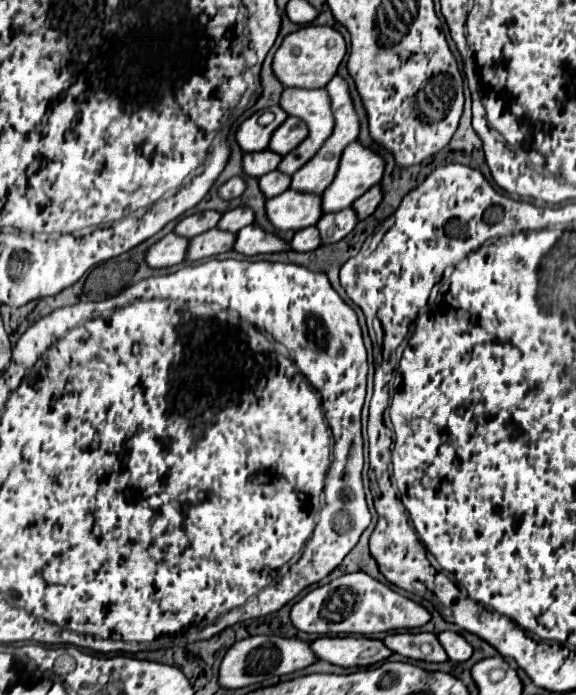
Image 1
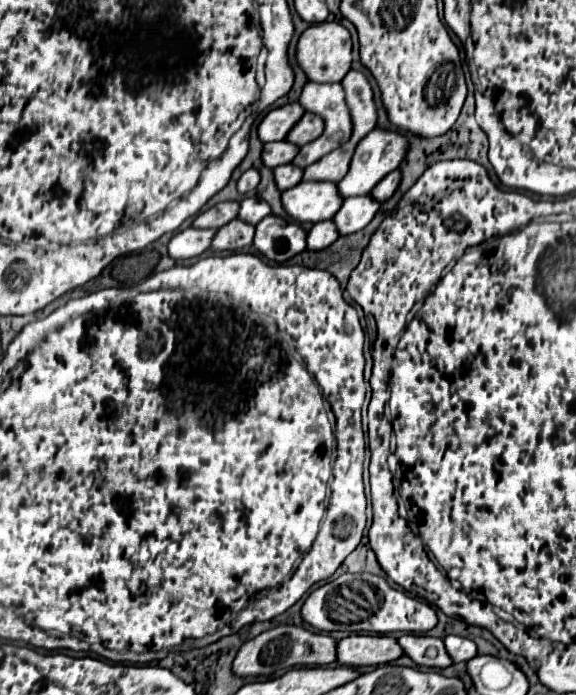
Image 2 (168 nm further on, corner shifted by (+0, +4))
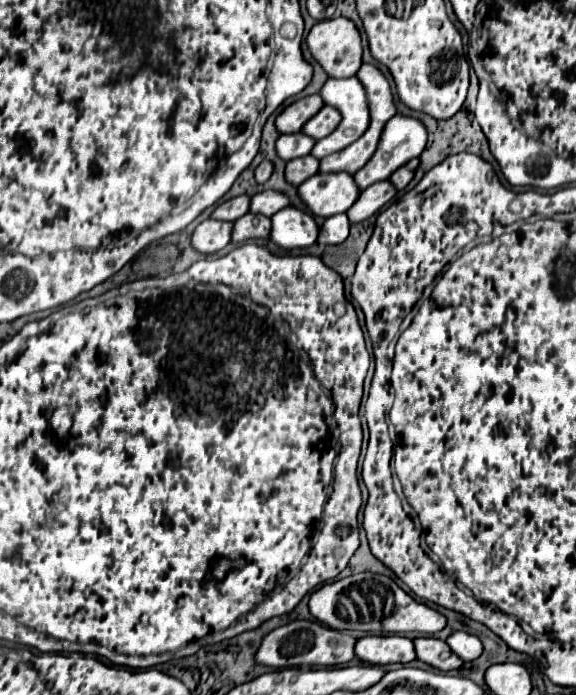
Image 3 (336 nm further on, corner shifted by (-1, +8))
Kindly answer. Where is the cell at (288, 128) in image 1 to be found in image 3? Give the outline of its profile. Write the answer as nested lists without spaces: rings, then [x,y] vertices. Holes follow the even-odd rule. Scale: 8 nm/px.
[[[323,106],[323,108],[315,114],[315,118],[311,118],[311,120],[301,128],[301,132],[307,134],[307,136],[311,136],[311,138],[315,138],[315,140],[319,140],[319,138],[329,136],[329,134],[337,128],[339,122],[341,122],[341,114],[339,114],[333,106]]]

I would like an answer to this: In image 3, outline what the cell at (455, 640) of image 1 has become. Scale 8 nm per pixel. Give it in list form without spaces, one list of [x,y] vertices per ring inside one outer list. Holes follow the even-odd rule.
[[[453,632],[449,638],[447,638],[447,644],[451,646],[451,650],[465,662],[471,662],[475,660],[481,652],[483,652],[483,646],[479,642],[477,636],[473,634],[467,634],[467,632]]]

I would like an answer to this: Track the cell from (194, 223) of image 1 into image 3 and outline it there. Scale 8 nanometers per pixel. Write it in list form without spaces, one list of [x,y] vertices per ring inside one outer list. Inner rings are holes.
[[[249,196],[231,198],[231,200],[223,202],[223,204],[219,204],[219,206],[213,210],[211,218],[221,220],[221,222],[235,222],[237,218],[241,218],[241,216],[245,216],[245,214],[249,212],[249,200],[251,200]]]

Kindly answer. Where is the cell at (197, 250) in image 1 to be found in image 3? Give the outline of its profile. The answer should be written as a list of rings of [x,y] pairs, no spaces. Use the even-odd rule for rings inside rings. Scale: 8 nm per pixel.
[[[245,214],[243,218],[233,222],[233,232],[231,232],[231,242],[241,244],[245,240],[253,238],[267,238],[271,230],[271,220],[267,216],[255,216],[255,214]]]

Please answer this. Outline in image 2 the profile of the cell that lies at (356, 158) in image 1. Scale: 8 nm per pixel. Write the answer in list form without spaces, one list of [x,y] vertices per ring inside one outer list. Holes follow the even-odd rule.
[[[374,128],[368,136],[364,136],[354,152],[354,158],[352,158],[352,164],[350,164],[350,170],[348,174],[338,182],[338,190],[344,198],[348,196],[362,196],[362,194],[370,194],[370,190],[386,176],[390,174],[392,170],[396,170],[402,160],[406,158],[408,154],[408,138],[400,132],[394,132],[394,130],[384,130],[384,128]]]

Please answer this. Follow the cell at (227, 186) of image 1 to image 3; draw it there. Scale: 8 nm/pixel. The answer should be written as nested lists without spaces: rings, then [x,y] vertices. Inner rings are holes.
[[[263,160],[263,162],[255,168],[255,180],[257,180],[259,184],[263,184],[263,182],[271,176],[271,172],[273,172],[273,164],[271,164],[269,160]]]

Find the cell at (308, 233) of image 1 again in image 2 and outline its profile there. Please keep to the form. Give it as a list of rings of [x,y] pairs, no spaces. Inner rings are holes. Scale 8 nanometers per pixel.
[[[332,220],[326,222],[318,222],[312,226],[312,230],[308,232],[308,248],[310,250],[322,250],[328,248],[332,242],[336,242],[338,238],[338,228]]]

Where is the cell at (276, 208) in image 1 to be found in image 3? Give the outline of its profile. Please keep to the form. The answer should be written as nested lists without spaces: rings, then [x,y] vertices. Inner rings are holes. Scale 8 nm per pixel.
[[[347,172],[337,174],[315,174],[307,178],[299,188],[299,198],[315,216],[335,216],[347,212],[359,196],[359,188],[353,176]]]

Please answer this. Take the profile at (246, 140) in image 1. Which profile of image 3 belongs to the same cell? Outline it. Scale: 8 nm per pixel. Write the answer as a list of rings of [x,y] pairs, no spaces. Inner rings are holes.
[[[319,94],[313,96],[305,96],[289,106],[283,108],[283,112],[275,118],[275,128],[279,134],[293,134],[299,132],[301,126],[315,116],[319,110],[323,108],[323,100]]]

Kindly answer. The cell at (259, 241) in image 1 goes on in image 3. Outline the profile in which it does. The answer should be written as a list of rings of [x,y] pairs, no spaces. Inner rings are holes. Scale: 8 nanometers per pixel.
[[[287,206],[279,210],[275,216],[271,216],[271,242],[277,244],[283,250],[295,250],[295,248],[307,248],[315,244],[319,234],[319,228],[315,220],[293,206]]]

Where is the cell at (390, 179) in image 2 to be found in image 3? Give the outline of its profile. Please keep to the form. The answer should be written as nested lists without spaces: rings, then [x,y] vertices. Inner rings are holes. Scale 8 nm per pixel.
[[[417,158],[411,160],[411,162],[407,162],[407,164],[403,164],[403,168],[397,168],[397,170],[389,176],[389,182],[393,182],[393,186],[395,186],[397,190],[403,190],[403,188],[409,184],[409,180],[413,178],[417,164],[419,164]]]

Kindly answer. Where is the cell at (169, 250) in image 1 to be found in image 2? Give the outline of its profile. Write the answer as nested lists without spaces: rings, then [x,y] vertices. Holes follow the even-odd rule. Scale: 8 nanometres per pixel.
[[[186,228],[184,232],[176,234],[170,244],[168,244],[168,252],[174,260],[188,260],[188,258],[196,258],[200,254],[204,254],[210,244],[212,238],[216,236],[216,228]]]

